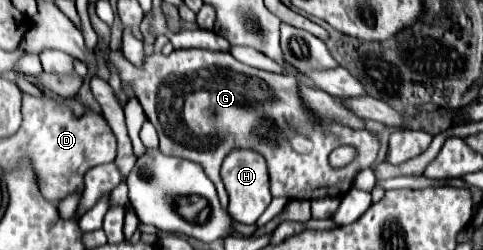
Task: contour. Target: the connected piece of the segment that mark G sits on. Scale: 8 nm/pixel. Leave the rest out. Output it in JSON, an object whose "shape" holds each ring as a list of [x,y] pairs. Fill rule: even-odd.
{"shape":[[[203,48],[173,50],[169,56],[151,54],[141,68],[133,66],[121,52],[111,50],[111,64],[119,68],[121,80],[133,86],[147,120],[155,124],[161,152],[201,164],[207,178],[215,184],[224,208],[228,206],[229,197],[220,169],[229,152],[229,144],[263,154],[269,164],[271,194],[275,198],[285,196],[287,200],[313,200],[317,194],[319,198],[341,198],[353,188],[355,176],[377,162],[379,136],[337,122],[321,124],[315,112],[303,102],[297,78],[291,74],[255,70],[237,62],[229,52]],[[305,132],[313,132],[313,136]],[[343,144],[359,148],[359,160],[343,170],[333,170],[327,158],[335,146]]]}

